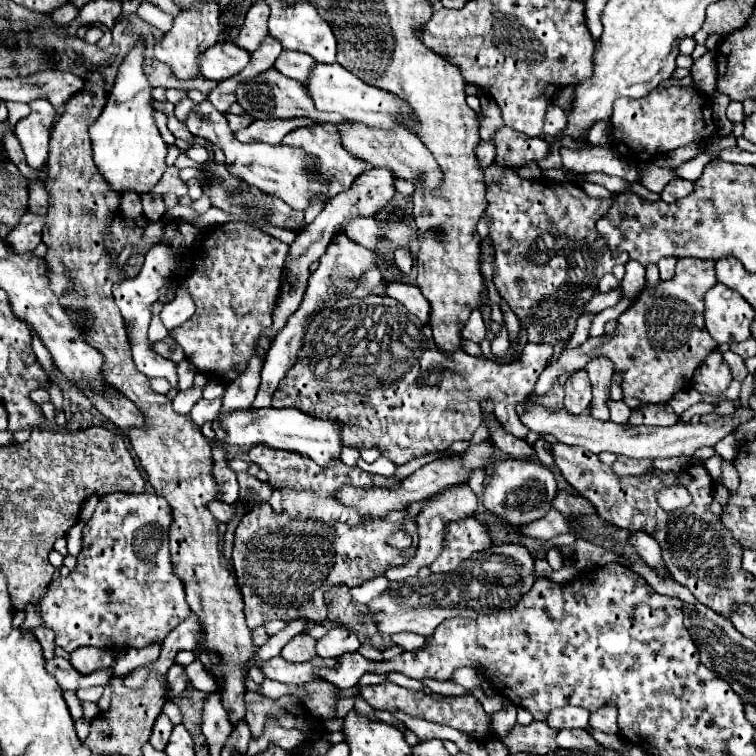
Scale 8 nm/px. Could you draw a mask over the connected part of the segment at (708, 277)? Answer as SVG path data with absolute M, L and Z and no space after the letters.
M684 259L676 265L676 275L670 281L660 281L656 287L644 289L640 297L618 317L618 327L610 335L590 337L582 347L564 351L556 363L546 367L534 387L534 393L544 395L560 375L584 369L588 361L606 357L614 363L614 373L622 377L624 403L630 409L642 405L668 403L678 391L692 383L694 371L718 347L704 325L704 295L716 285L712 261Z

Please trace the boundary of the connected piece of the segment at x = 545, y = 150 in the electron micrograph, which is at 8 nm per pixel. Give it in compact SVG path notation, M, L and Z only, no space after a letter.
M506 125L496 131L496 163L504 167L526 167L532 161L548 157L550 145L542 137L528 137Z

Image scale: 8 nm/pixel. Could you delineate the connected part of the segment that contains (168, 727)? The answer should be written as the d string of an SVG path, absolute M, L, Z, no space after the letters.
M160 713L160 717L156 719L156 723L154 723L154 727L152 727L150 743L152 743L156 749L164 749L164 745L168 743L170 731L172 731L172 721L170 721L164 713Z

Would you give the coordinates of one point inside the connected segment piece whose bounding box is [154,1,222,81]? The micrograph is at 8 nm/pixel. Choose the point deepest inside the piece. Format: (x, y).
(195, 30)

